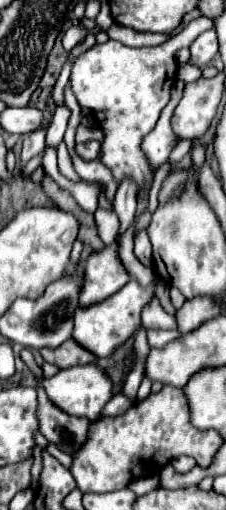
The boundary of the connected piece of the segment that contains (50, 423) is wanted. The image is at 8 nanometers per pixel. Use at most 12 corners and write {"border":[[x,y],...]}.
{"border":[[38,392],[40,432],[68,454],[88,438],[90,420],[60,412]]}

